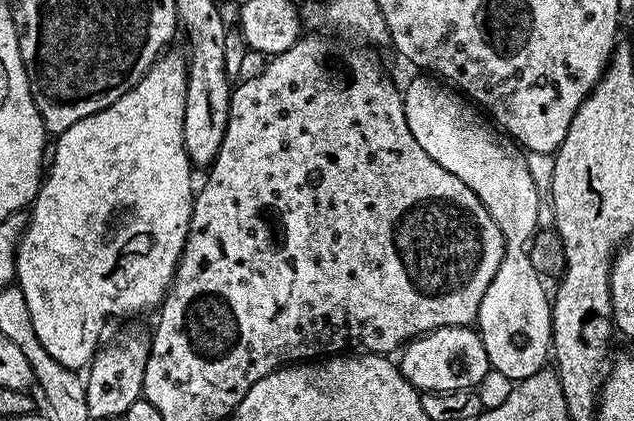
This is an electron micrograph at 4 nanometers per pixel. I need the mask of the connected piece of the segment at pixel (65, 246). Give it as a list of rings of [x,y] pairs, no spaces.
[[[183,53],[168,54],[157,58],[156,63],[149,68],[110,108],[102,108],[102,112],[94,112],[94,116],[86,116],[86,120],[78,120],[78,124],[70,124],[66,132],[62,132],[56,139],[56,151],[50,154],[50,170],[52,175],[45,177],[36,194],[35,202],[30,206],[28,226],[20,241],[16,253],[16,282],[22,296],[26,296],[26,304],[30,307],[30,320],[34,320],[34,332],[38,332],[38,340],[42,340],[42,348],[58,360],[66,368],[80,372],[87,367],[96,355],[100,333],[104,330],[104,321],[107,318],[128,318],[131,314],[140,314],[143,310],[155,311],[163,303],[172,278],[176,274],[176,265],[184,254],[184,245],[188,229],[192,223],[192,200],[194,185],[192,173],[194,167],[184,143],[184,117],[186,116],[186,84],[188,83],[188,64]]]

